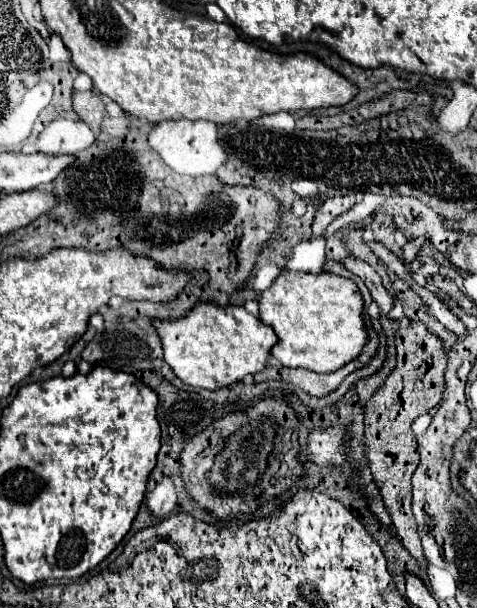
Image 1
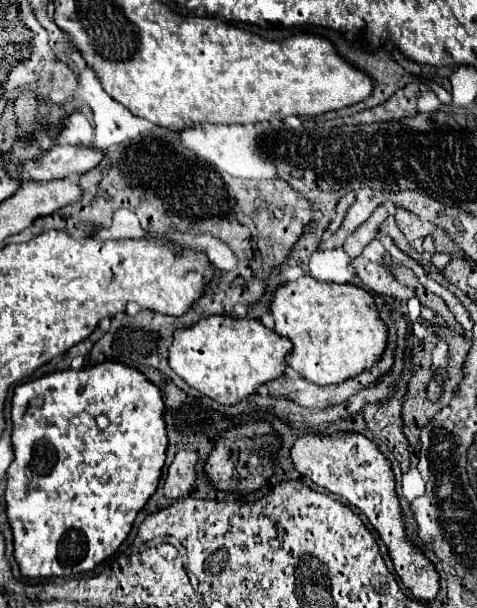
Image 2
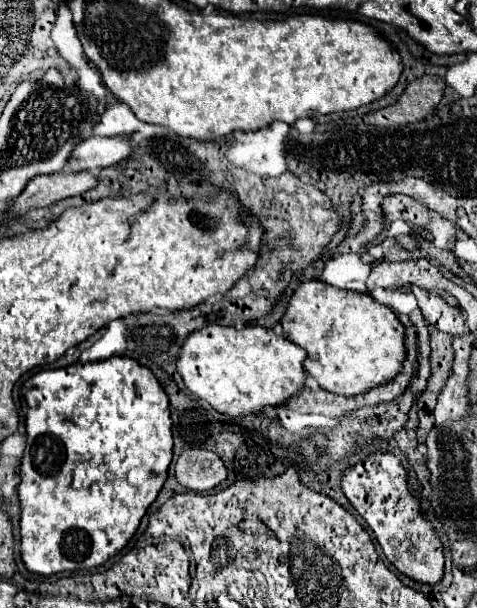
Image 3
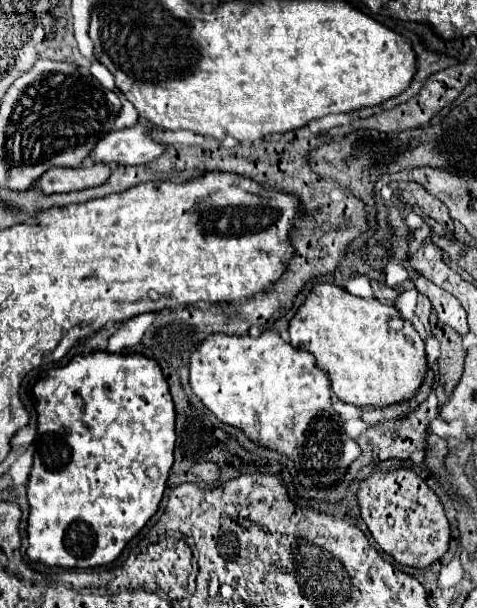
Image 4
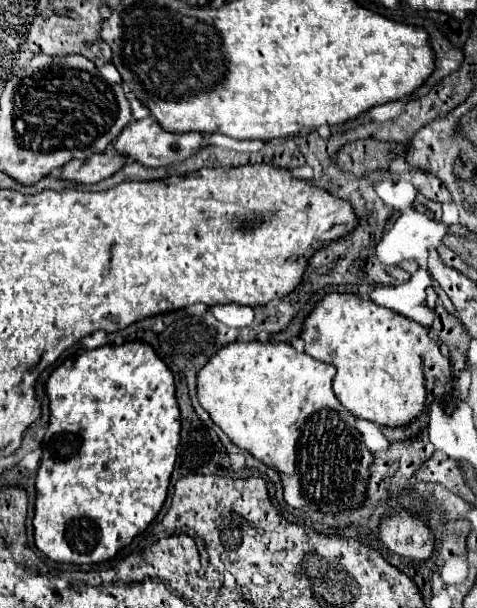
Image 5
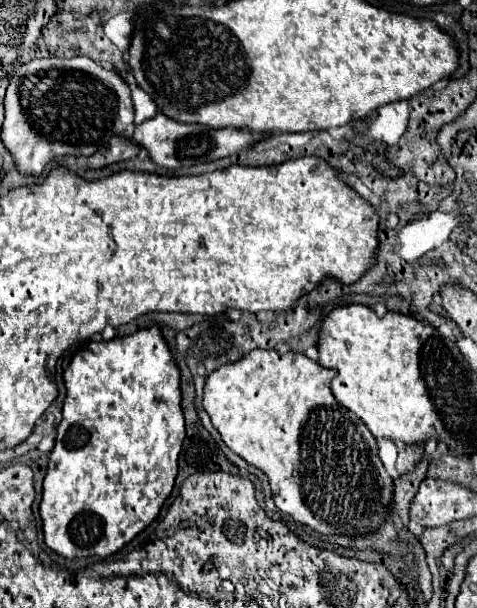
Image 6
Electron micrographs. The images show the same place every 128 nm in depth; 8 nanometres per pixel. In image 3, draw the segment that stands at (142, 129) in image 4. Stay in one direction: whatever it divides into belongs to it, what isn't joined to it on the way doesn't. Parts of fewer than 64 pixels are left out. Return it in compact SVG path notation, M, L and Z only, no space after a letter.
M88 138L72 150L72 156L68 158L68 170L96 174L102 168L130 156L130 152L132 144L128 138Z

